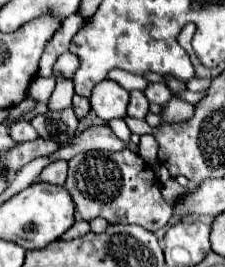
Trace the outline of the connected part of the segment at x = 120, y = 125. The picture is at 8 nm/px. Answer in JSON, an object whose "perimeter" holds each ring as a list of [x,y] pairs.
{"perimeter":[[[121,118],[111,120],[111,122],[109,122],[109,126],[111,126],[111,130],[115,132],[115,136],[117,136],[117,138],[121,138],[123,142],[129,142],[129,140],[131,140],[131,130],[127,128],[125,120],[121,120]]]}

